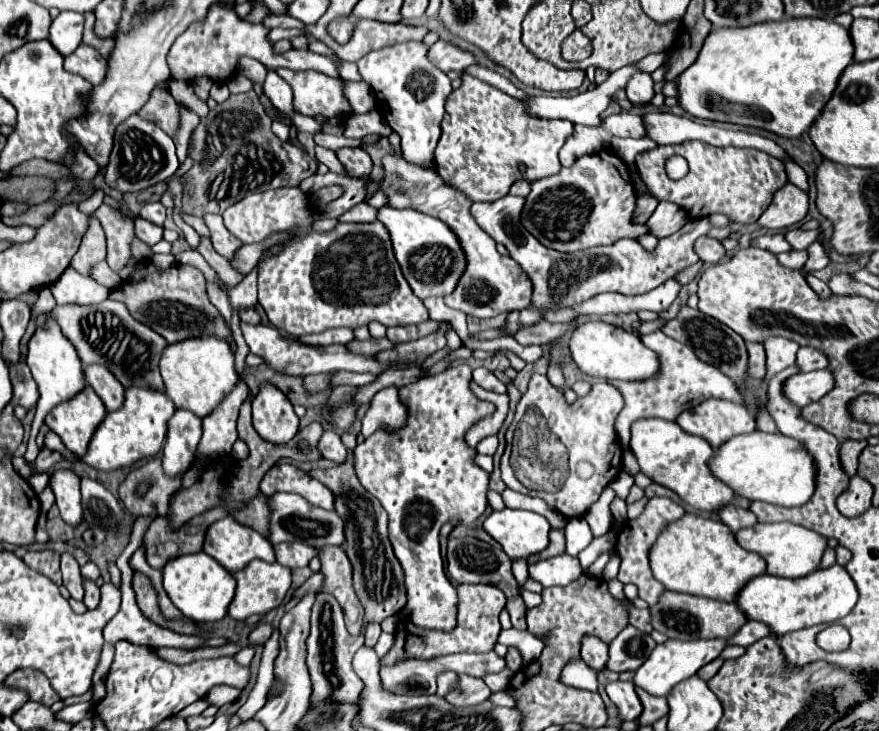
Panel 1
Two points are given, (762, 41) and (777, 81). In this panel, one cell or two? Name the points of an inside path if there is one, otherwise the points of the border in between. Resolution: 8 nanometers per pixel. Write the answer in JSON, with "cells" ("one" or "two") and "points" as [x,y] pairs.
{"cells":"one","points":[[767,77]]}

